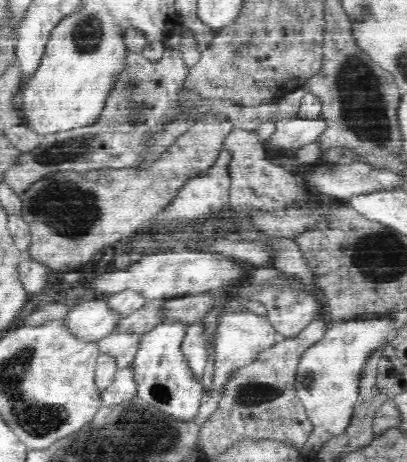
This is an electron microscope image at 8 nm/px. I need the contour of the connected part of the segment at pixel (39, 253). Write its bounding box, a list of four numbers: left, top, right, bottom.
[19,113,234,270]

